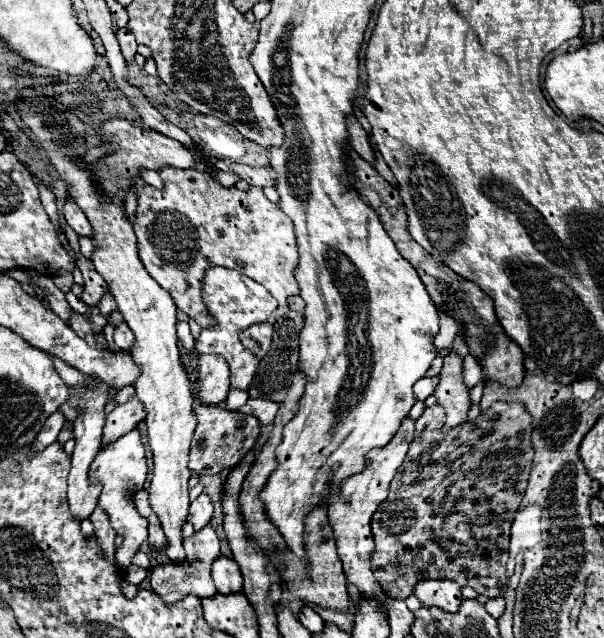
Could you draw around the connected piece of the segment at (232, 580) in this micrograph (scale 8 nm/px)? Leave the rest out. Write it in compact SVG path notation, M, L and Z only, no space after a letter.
M217 558L213 562L213 570L211 570L213 582L217 586L217 590L221 594L231 594L231 592L239 592L243 588L243 578L241 578L241 570L239 564L231 558Z

